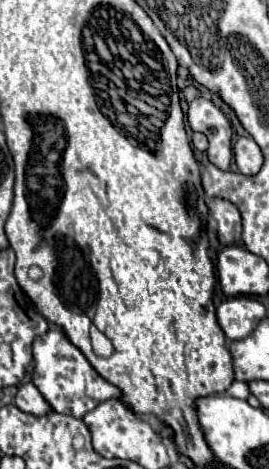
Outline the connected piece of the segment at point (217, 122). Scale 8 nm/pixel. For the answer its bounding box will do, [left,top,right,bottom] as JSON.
[187,96,233,170]

